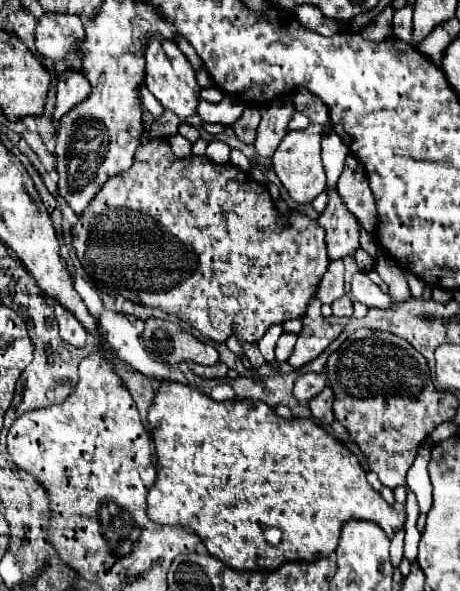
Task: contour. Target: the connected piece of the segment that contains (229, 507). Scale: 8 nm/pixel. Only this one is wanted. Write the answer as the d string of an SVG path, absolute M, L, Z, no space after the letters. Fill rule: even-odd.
M160 382L160 388L154 396L154 404L150 406L150 414L148 414L148 422L150 422L150 430L154 436L154 444L156 444L156 468L158 468L158 478L154 482L154 486L148 492L148 516L152 520L156 520L158 524L180 524L180 526L188 526L192 528L202 542L206 544L208 552L212 556L216 556L218 560L222 560L226 566L234 568L234 570L250 570L250 572L258 572L258 570L270 570L270 568L278 568L282 564L288 564L290 560L320 560L326 558L328 554L332 554L338 546L340 540L340 530L346 522L350 520L370 520L370 522L378 522L378 526L386 532L386 536L390 538L390 559L394 568L398 567L402 560L402 546L404 546L404 520L406 514L400 514L398 510L394 510L382 496L380 492L376 492L368 480L366 480L366 472L360 466L358 458L342 444L338 442L332 434L328 434L324 428L320 428L318 424L314 424L312 420L306 418L280 418L274 408L270 408L268 404L260 402L260 400L236 400L236 402L216 402L210 396L202 394L200 390L182 384L182 382ZM260 524L264 526L276 526L282 530L282 540L280 544L272 546L266 542L264 532L260 532Z

